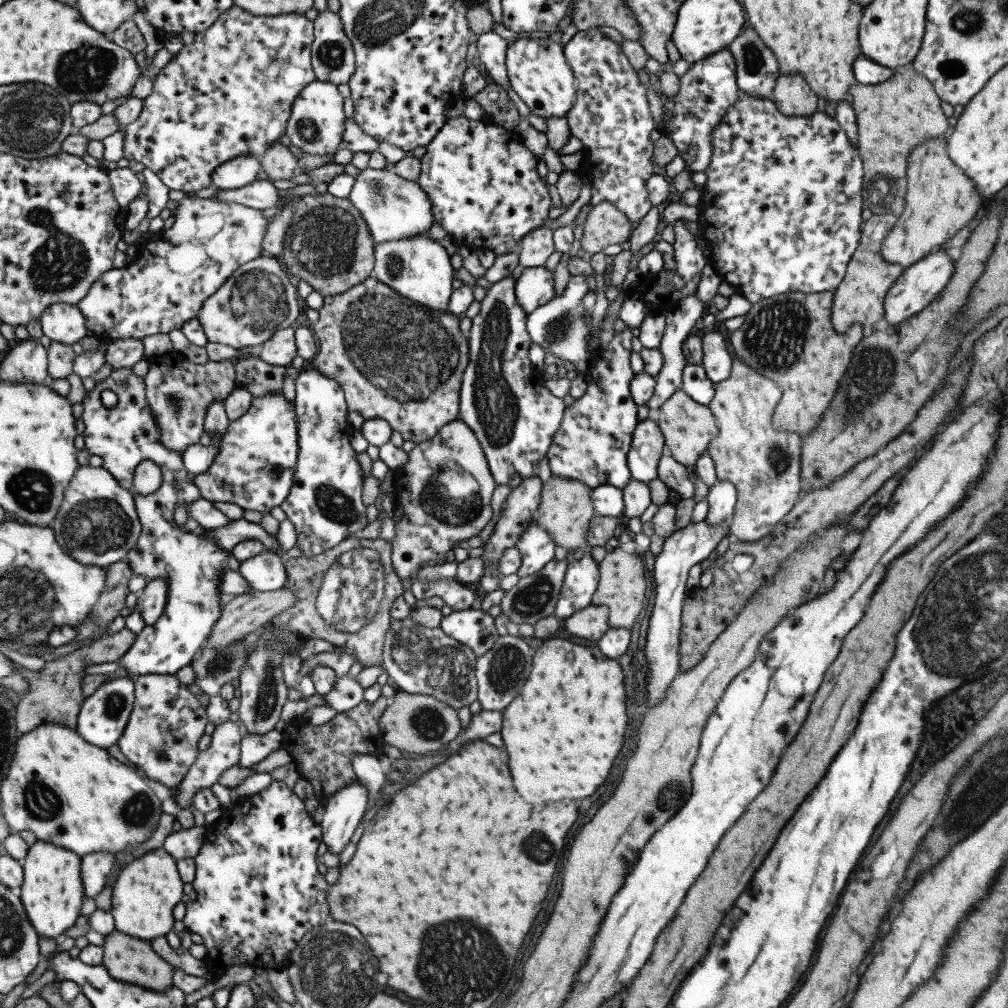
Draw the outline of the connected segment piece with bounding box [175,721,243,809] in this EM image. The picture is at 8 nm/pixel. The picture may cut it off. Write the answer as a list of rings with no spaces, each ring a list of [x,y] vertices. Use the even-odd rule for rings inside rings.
[[[238,721],[220,725],[211,736],[212,746],[199,754],[195,765],[178,788],[175,798],[181,809],[188,809],[201,789],[219,783],[225,770],[240,765],[243,733]]]

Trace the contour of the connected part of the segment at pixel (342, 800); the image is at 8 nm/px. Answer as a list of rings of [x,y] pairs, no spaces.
[[[364,782],[353,784],[329,798],[319,823],[329,852],[341,854],[351,842],[369,806],[369,788]]]

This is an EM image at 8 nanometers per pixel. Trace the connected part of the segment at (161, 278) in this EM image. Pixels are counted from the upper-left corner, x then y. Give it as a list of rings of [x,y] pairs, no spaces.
[[[187,196],[185,199],[181,200],[179,205],[175,208],[174,218],[175,221],[172,227],[165,231],[163,230],[162,239],[145,246],[143,250],[141,250],[140,259],[134,264],[128,264],[126,267],[109,270],[109,273],[101,276],[99,281],[94,284],[93,288],[89,290],[87,298],[83,298],[78,304],[81,313],[85,316],[85,319],[87,319],[87,329],[89,329],[92,335],[101,338],[105,337],[113,341],[124,338],[144,339],[146,336],[151,336],[152,334],[167,334],[173,329],[180,334],[185,324],[193,321],[193,318],[199,318],[201,308],[203,308],[205,301],[213,297],[213,294],[217,294],[241,266],[247,265],[249,262],[265,256],[265,251],[263,251],[263,238],[265,238],[265,232],[267,232],[267,224],[270,222],[263,216],[263,212],[258,208],[249,208],[238,202],[221,202],[215,197],[199,198],[196,196]]]

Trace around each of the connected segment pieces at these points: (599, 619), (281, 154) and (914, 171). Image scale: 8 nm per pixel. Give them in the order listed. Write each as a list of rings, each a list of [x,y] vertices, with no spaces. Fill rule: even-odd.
[[[587,605],[562,620],[565,630],[577,638],[599,640],[608,626],[608,608],[605,605]]]
[[[277,141],[262,158],[262,170],[269,180],[287,180],[297,174],[298,159],[289,150],[289,146]]]
[[[946,139],[919,142],[907,157],[903,210],[882,240],[881,258],[905,269],[951,238],[974,218],[982,198],[975,183],[955,166],[947,152]]]

